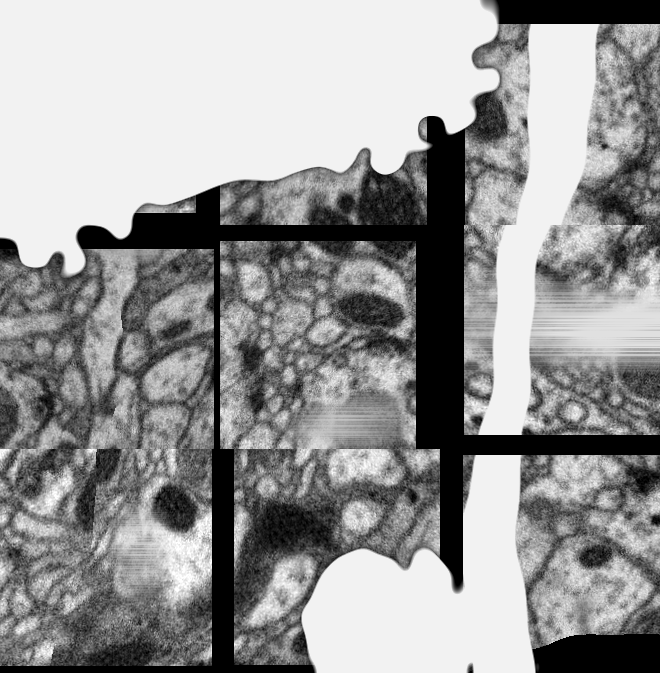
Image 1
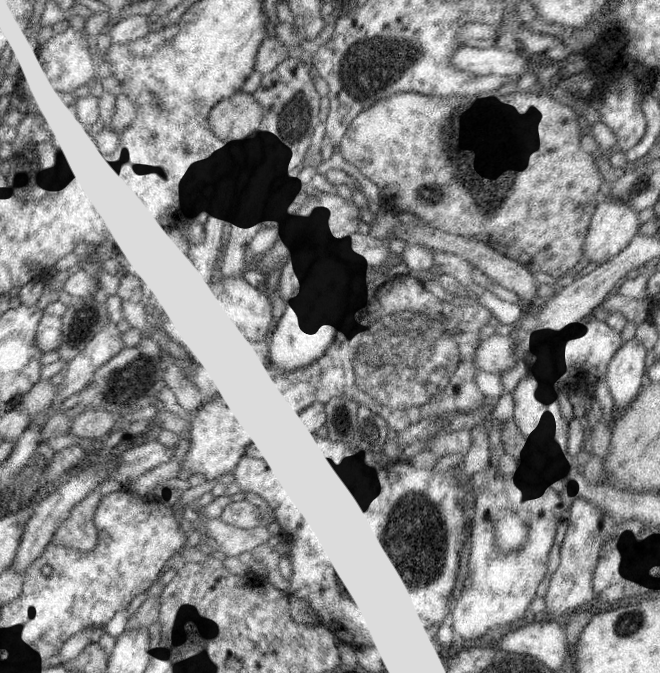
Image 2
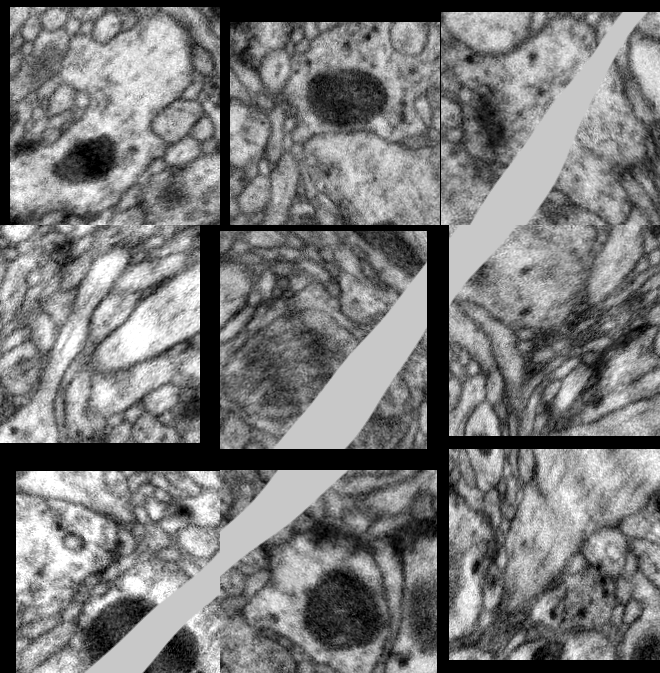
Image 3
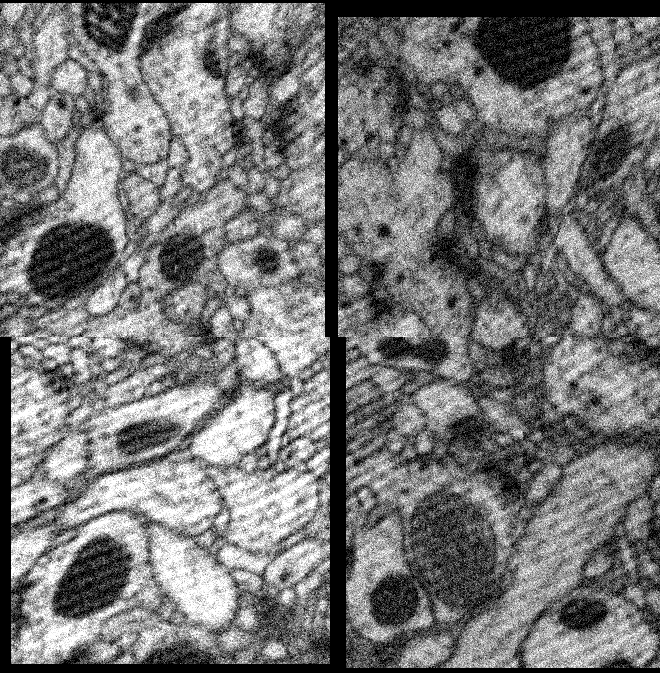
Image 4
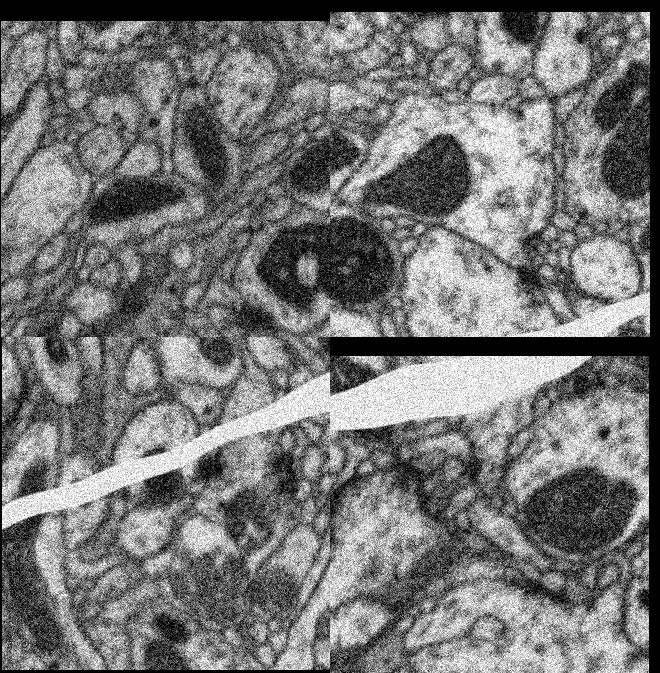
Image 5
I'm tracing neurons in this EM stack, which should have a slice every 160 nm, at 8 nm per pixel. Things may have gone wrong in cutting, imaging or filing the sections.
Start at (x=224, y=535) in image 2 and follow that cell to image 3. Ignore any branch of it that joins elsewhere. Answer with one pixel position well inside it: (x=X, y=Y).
(x=196, y=541)

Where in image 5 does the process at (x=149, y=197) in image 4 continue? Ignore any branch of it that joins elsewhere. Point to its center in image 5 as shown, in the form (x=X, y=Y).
(x=102, y=148)

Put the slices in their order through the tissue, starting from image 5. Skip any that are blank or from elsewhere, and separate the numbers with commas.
5, 1, 4, 3, 2

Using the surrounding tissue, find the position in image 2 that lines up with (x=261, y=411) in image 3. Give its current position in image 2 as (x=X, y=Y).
(x=390, y=405)

